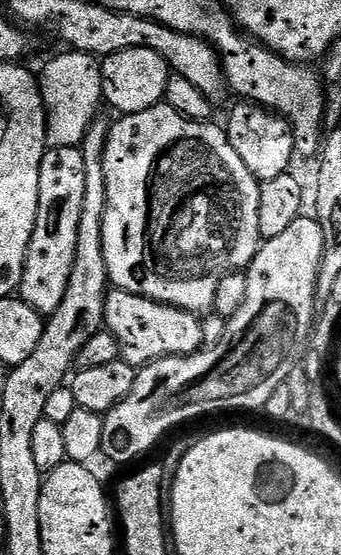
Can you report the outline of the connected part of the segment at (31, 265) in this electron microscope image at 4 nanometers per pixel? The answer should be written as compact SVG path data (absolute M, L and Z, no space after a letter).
M52 146L41 160L39 169L39 207L37 208L37 224L33 228L31 243L27 249L27 259L23 269L23 279L17 291L18 297L29 304L38 314L50 316L57 312L57 304L61 304L61 296L65 296L65 288L69 284L69 272L73 272L73 256L77 248L77 224L81 220L81 203L85 197L85 156L77 146L61 148Z

